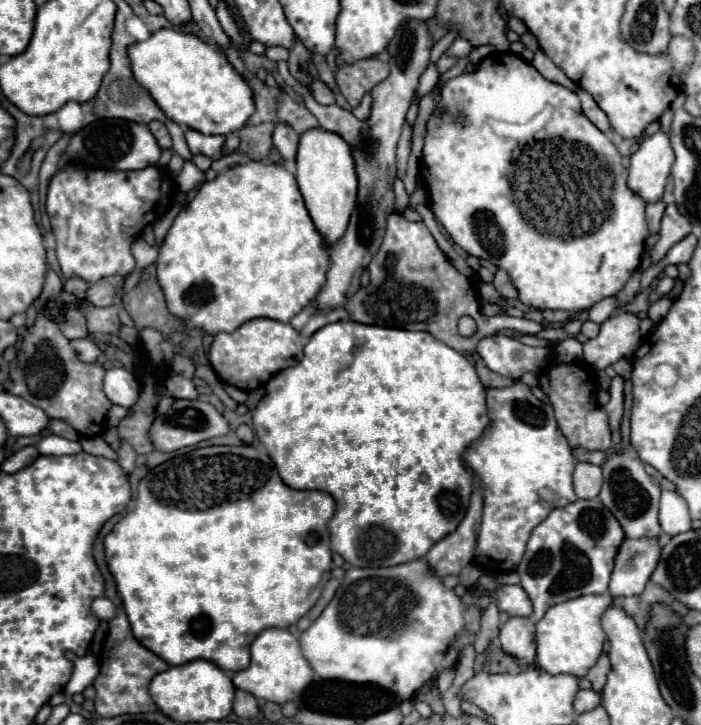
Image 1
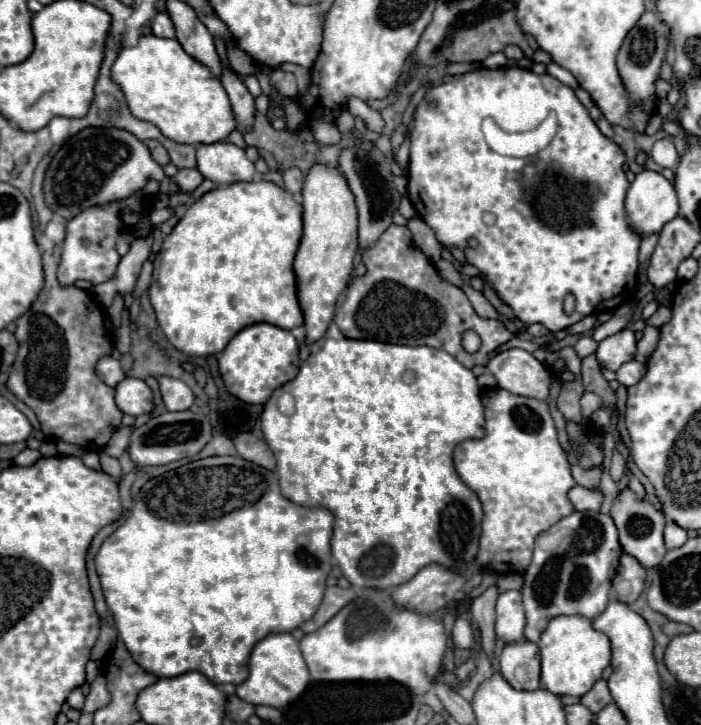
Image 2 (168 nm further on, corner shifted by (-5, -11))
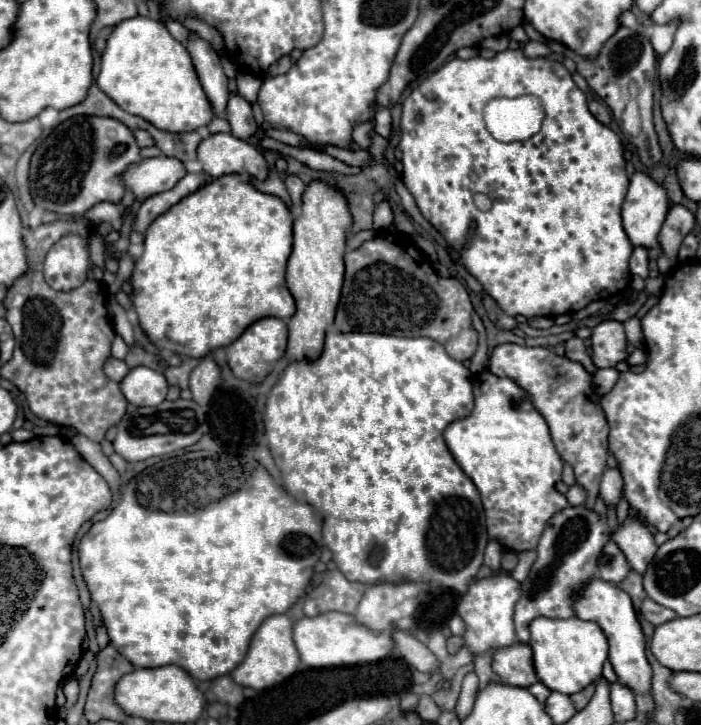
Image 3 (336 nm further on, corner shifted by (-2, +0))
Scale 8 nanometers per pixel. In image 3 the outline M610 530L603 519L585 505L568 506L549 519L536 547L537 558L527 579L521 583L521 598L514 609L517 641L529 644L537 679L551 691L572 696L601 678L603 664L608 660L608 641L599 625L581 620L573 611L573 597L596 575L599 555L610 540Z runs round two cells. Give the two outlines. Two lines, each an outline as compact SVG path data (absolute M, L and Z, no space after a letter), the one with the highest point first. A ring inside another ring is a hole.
M585 505L565 507L549 519L536 547L537 558L527 579L521 583L521 598L514 609L514 628L520 644L528 644L529 625L536 618L575 616L573 597L596 575L599 555L610 540L609 531L606 519Z
M577 616L566 619L550 619L539 617L529 625L529 646L533 651L533 666L537 679L551 691L561 692L566 696L572 696L581 692L587 686L596 683L601 678L603 664L608 660L608 641L599 625L595 622L581 620Z

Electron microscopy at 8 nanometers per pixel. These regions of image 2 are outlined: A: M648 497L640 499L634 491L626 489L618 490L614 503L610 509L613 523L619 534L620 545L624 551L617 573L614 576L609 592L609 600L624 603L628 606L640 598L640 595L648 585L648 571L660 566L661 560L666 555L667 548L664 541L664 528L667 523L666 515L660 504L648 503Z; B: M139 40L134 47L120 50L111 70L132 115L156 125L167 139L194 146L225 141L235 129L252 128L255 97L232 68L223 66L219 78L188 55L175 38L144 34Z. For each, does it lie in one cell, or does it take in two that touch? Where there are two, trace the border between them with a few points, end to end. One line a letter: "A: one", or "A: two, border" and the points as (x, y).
A: two, border (624, 554), (635, 556), (648, 570)
B: two, border (220, 78), (230, 103), (238, 128)

